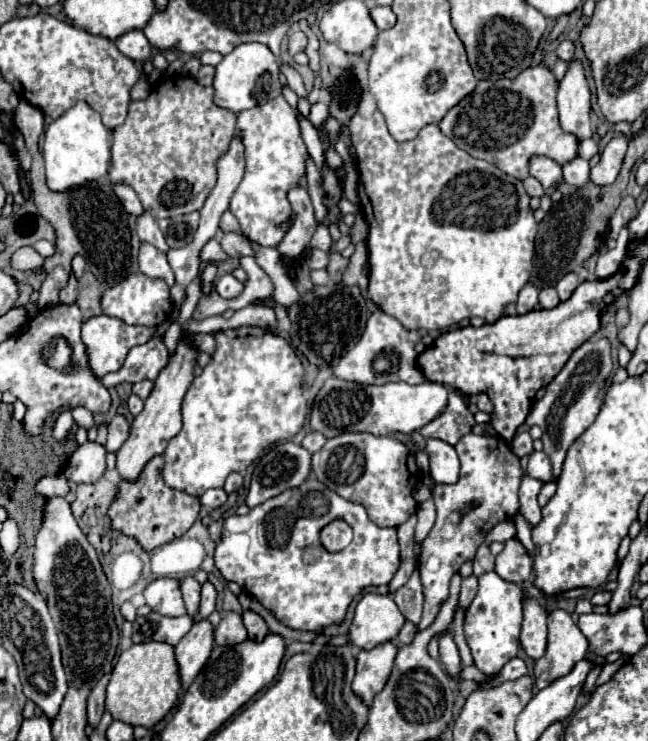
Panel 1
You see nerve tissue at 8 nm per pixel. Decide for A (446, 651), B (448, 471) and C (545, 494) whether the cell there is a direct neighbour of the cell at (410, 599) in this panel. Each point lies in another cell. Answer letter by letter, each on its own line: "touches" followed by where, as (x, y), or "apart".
A: apart
B: apart
C: apart

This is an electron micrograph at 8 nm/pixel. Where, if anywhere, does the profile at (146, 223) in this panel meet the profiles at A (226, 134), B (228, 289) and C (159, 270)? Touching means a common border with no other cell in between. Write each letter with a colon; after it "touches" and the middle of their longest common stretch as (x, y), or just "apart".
A: touches (152, 215)
B: apart
C: touches (155, 247)

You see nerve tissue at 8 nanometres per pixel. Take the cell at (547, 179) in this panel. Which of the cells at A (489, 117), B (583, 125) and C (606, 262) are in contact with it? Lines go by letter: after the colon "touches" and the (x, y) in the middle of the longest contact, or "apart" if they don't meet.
A: touches (541, 155)
B: apart
C: apart

